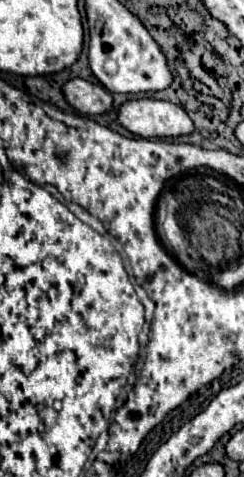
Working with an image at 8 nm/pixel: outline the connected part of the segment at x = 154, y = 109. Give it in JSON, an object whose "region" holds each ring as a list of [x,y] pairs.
{"region":[[[129,99],[117,111],[117,121],[131,133],[151,137],[179,137],[193,131],[189,115],[171,101]]]}

